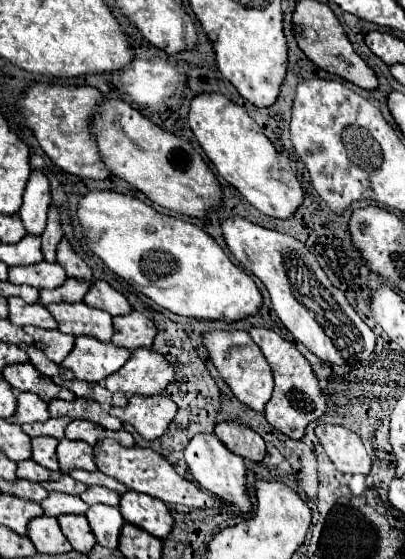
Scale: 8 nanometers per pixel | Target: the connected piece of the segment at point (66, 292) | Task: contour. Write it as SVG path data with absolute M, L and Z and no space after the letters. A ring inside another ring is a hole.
M69 277L57 289L41 289L39 291L41 293L41 303L43 305L49 305L49 303L77 303L77 301L83 301L89 287L91 287L89 281Z

